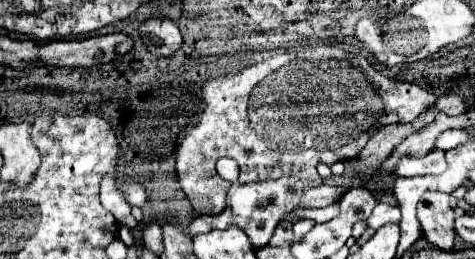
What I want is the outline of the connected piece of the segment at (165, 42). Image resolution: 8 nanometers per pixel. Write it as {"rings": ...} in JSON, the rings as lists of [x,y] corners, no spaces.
{"rings":[[[154,17],[150,21],[146,21],[142,27],[140,27],[140,33],[146,35],[146,39],[152,39],[158,47],[158,57],[170,57],[174,55],[180,45],[182,45],[182,35],[180,35],[180,29],[176,27],[174,21],[166,19],[166,17]]]}

